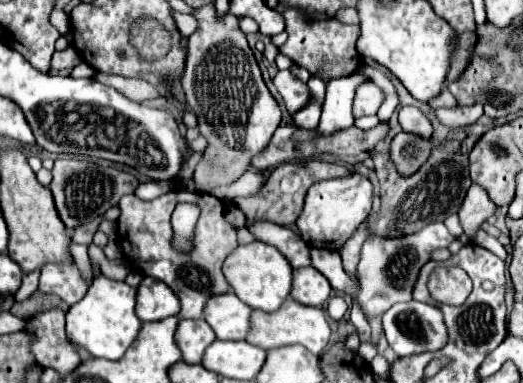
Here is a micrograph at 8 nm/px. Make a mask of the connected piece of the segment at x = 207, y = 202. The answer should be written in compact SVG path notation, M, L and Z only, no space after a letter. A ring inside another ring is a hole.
M171 190L155 200L145 202L145 200L139 200L135 194L131 194L119 200L119 210L121 210L121 216L117 220L117 228L123 236L121 248L125 258L129 256L131 262L145 276L165 282L179 296L181 320L203 318L203 308L207 304L207 298L231 292L231 286L223 276L223 262L239 246L239 242L237 242L237 228L225 218L223 202L219 198L211 194L201 194L201 192ZM177 202L195 202L201 206L201 218L191 238L191 244L193 244L191 252L181 252L173 246L171 212Z

